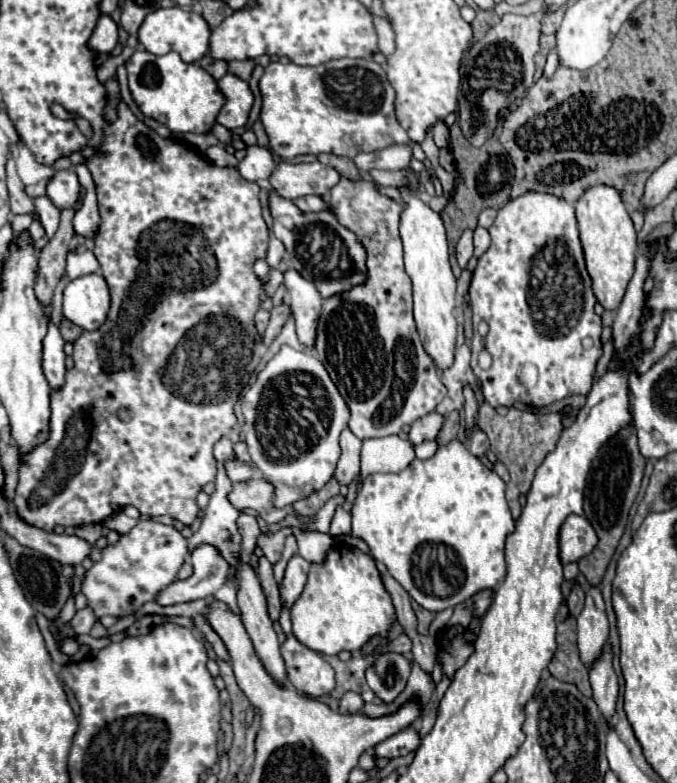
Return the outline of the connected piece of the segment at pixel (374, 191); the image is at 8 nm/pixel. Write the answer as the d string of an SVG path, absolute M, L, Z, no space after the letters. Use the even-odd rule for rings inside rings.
M341 177L339 183L331 189L329 207L337 221L349 231L353 231L357 235L357 241L365 245L367 279L365 285L357 285L357 289L349 289L349 293L337 293L337 297L323 299L321 317L317 321L315 351L351 409L349 429L359 439L395 435L403 429L403 425L411 425L413 421L431 413L447 391L437 375L433 359L425 353L421 345L413 321L411 279L403 267L403 245L399 237L399 217L403 207L387 195L379 193L377 183L363 179L353 181L347 177Z

